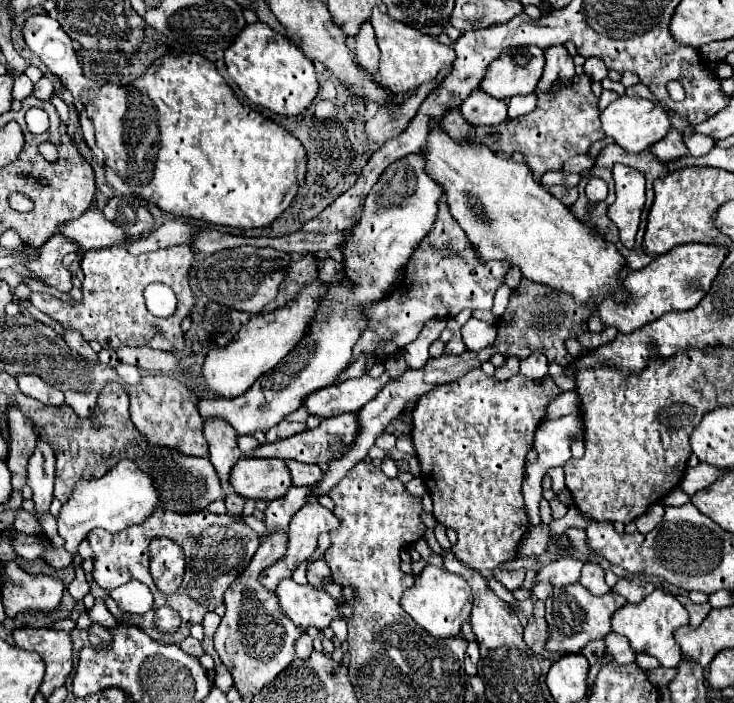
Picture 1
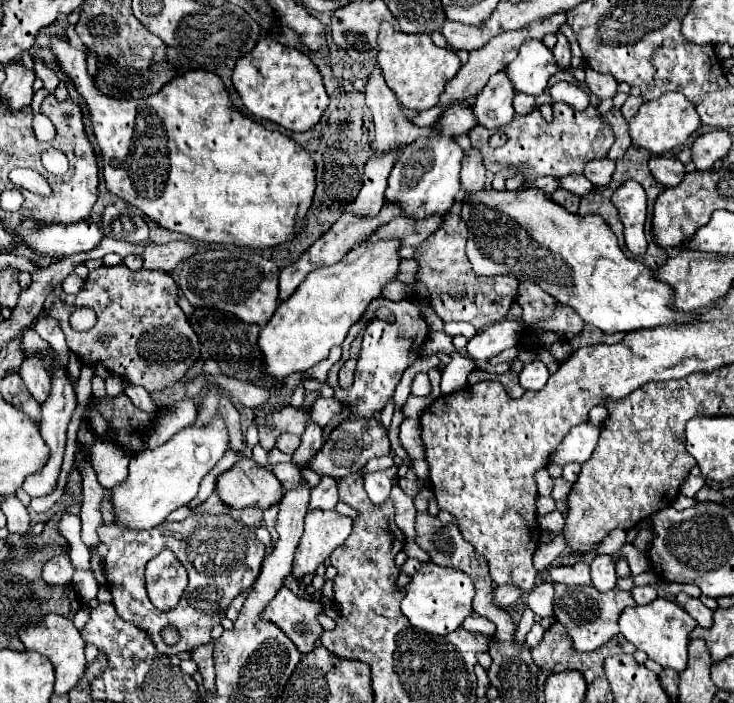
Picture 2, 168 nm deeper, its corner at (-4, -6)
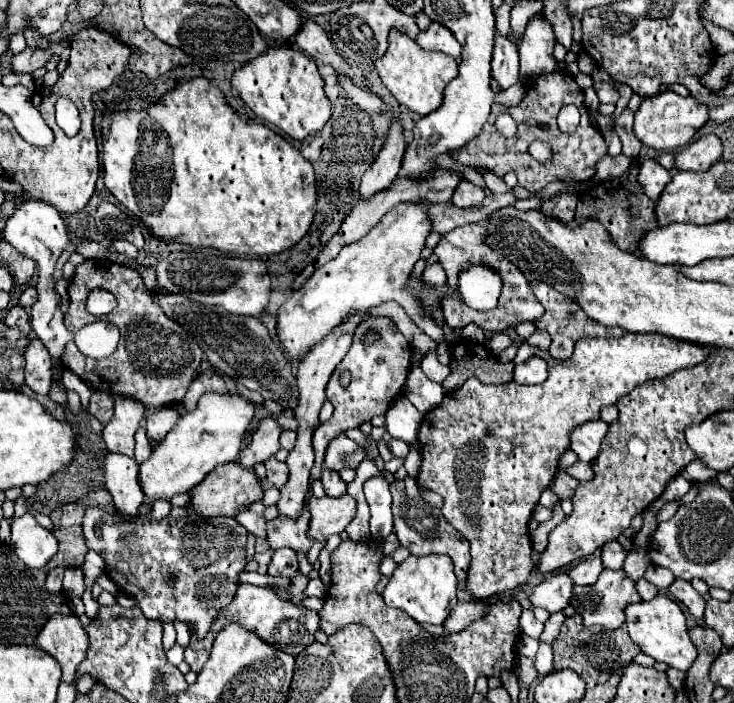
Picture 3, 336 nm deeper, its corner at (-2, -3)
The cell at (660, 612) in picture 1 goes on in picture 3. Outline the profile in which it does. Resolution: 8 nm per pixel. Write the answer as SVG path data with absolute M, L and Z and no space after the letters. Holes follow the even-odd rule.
M657 595L651 601L627 605L625 617L627 617L625 625L629 629L631 639L641 647L641 651L645 655L653 657L655 661L663 661L675 669L687 671L693 665L693 661L697 659L697 649L691 643L689 633L687 633L685 615L683 615L681 607L667 595Z

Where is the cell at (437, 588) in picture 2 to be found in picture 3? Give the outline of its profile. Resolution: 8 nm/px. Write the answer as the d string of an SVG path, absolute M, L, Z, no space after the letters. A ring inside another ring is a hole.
M409 555L393 571L383 591L383 599L387 607L405 611L417 623L443 625L453 605L457 605L457 577L453 573L453 563L445 555L423 555L423 557Z

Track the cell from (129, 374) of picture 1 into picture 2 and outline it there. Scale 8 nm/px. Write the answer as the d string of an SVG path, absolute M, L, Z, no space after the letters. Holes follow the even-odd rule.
M125 382L125 394L131 398L131 402L139 408L139 410L143 410L143 412L151 412L151 408L155 406L155 402L153 402L153 398L149 396L149 392L147 390L143 390L141 386L135 386L135 384L131 384L131 382Z

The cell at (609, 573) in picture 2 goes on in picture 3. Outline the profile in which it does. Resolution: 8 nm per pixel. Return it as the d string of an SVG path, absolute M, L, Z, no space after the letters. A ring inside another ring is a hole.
M607 541L603 547L601 547L601 557L603 557L603 565L607 569L621 569L623 567L623 561L627 557L627 551L623 549L623 545L619 541Z

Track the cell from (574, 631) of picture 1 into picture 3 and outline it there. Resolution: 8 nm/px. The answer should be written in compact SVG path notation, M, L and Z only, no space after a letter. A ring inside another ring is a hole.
M603 569L603 573L599 575L597 583L595 585L589 585L589 587L581 587L577 585L575 587L575 593L573 593L573 601L571 605L573 607L579 607L579 613L583 615L583 621L585 625L601 625L605 629L617 629L623 625L625 621L625 607L633 601L641 601L637 589L635 589L635 581L631 581L623 569L619 571L613 571L613 569Z

